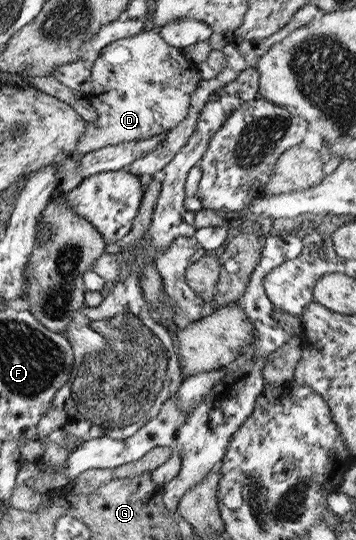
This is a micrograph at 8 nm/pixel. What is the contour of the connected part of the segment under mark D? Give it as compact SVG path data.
M156 30L109 43L92 67L93 86L85 94L95 107L97 119L87 124L76 153L91 153L107 145L149 139L167 133L189 114L191 94L201 83L198 64L167 44Z

